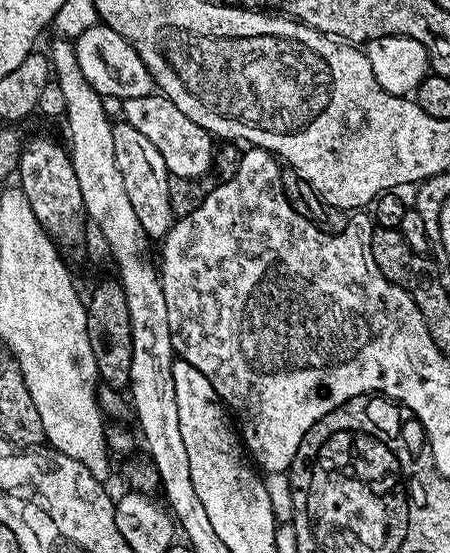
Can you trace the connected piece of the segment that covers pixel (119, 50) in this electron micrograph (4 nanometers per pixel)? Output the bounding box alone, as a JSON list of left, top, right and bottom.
[74,25,153,101]

